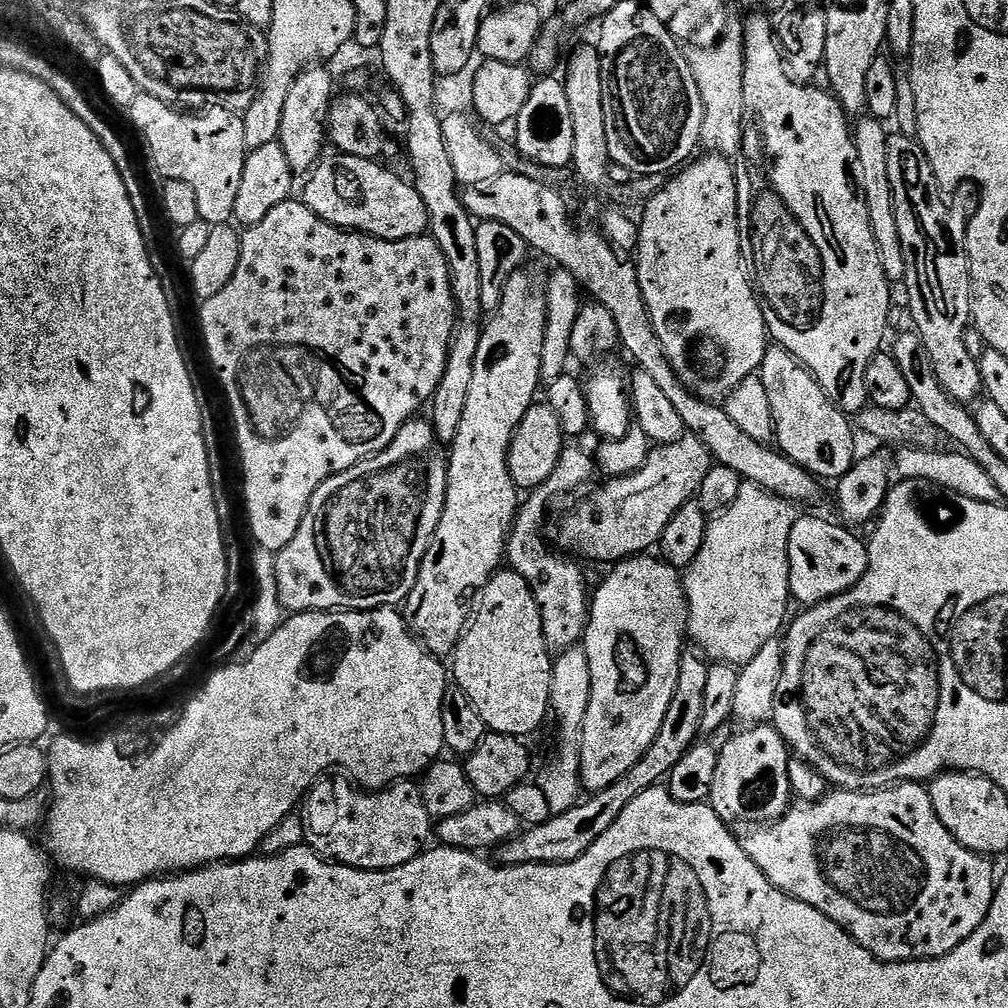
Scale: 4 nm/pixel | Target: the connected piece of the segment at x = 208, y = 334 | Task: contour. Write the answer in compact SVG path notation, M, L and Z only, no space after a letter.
M296 198L282 202L282 206L274 206L262 222L243 229L238 270L234 270L234 278L230 278L230 282L226 282L226 287L218 290L214 298L203 301L199 307L204 344L220 375L220 384L232 407L232 420L236 423L236 444L240 447L240 460L244 463L244 504L248 507L248 528L259 547L275 553L284 549L290 538L298 534L298 526L318 486L325 484L331 476L342 474L388 448L398 430L402 430L402 426L419 413L416 411L423 404L425 407L431 401L438 390L438 382L442 382L448 347L458 323L446 258L431 235L415 236L409 240L383 240L364 232L350 232L318 218L314 210Z

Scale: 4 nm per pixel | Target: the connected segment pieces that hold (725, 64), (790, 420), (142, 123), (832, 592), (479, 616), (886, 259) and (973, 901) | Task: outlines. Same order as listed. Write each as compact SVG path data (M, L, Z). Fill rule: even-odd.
M729 11L721 40L709 47L687 45L683 49L684 63L690 66L694 82L702 97L703 124L701 145L717 155L735 157L743 149L745 106L745 50L744 16Z
M770 346L766 350L758 375L770 397L774 440L779 451L821 481L840 480L858 456L849 417L826 398L816 379L782 347Z
M141 91L127 108L138 135L148 147L152 164L164 180L186 182L194 190L198 214L207 224L227 224L234 217L234 201L242 183L242 166L249 150L244 138L244 121L228 108L212 108L201 116L183 116L164 100Z
M801 515L790 530L788 557L790 558L791 599L800 606L821 604L848 592L866 574L868 545L855 536L851 527L843 523L831 524L820 516Z
M511 570L495 572L486 582L486 586L480 589L478 593L478 603L474 608L474 615L471 617L468 627L465 628L463 636L460 637L459 642L456 644L455 652L453 652L450 657L450 676L454 681L455 687L461 688L466 694L466 698L470 698L470 702L474 702L474 710L478 710L478 714L482 714L482 722L488 732L528 738L531 732L539 730L540 723L542 723L544 719L549 719L550 705L552 702L553 663L554 656L548 647L548 643L544 637L544 631L542 630L542 614L538 610L538 602L534 602L534 594L530 590L526 578L522 578L517 572Z
M860 118L854 124L854 139L858 158L855 167L858 169L858 183L860 191L864 194L866 210L870 214L870 230L874 230L874 242L878 246L878 258L882 258L882 270L887 274L889 281L903 281L906 277L906 258L902 254L902 237L898 235L898 218L894 210L894 198L892 197L892 187L890 186L890 166L886 162L888 157L888 137L889 129L879 120L871 118Z
M905 782L871 792L832 790L821 800L800 802L789 807L788 812L780 820L767 826L757 827L749 832L752 833L746 838L743 837L742 840L746 854L752 859L754 866L758 866L758 870L762 870L762 874L766 874L772 887L782 890L787 896L793 896L796 900L806 902L806 906L814 906L814 910L826 914L826 918L830 918L839 928L849 932L858 942L858 946L862 946L867 952L877 956L879 960L889 960L901 964L907 960L933 960L939 956L950 954L959 944L966 942L966 938L970 938L970 934L974 934L974 930L978 930L978 926L982 926L982 922L988 916L990 902L996 893L998 872L992 869L993 861L987 856L980 856L976 852L966 850L966 846L962 846L952 837L950 830L946 830L946 826L942 826L938 814L934 814L931 791L920 782Z

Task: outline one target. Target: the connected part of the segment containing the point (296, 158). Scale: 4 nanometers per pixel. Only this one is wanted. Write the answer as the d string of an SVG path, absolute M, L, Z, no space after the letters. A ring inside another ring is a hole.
M309 66L294 78L290 94L286 94L286 106L280 123L280 145L286 150L286 159L293 173L307 174L320 163L326 148L326 117L334 99L332 76L324 66Z

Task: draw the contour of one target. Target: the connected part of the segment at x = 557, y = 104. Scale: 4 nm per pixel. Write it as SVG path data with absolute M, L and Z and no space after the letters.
M548 74L531 85L526 104L514 121L516 127L516 148L528 160L544 168L568 168L574 158L574 121L570 119L570 101L566 98L563 79Z

